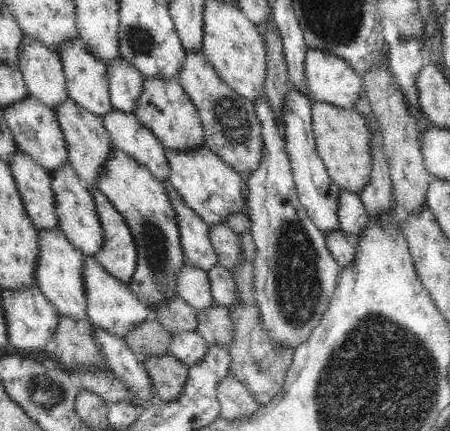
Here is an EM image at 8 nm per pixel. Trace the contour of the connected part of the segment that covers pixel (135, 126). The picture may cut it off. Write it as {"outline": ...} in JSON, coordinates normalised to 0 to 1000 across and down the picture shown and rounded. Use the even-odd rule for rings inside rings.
{"outline":[[[253,251],[238,269],[224,269],[224,278],[260,343],[327,387],[353,422],[373,418],[369,343],[296,262]]]}

